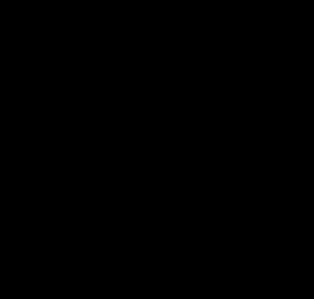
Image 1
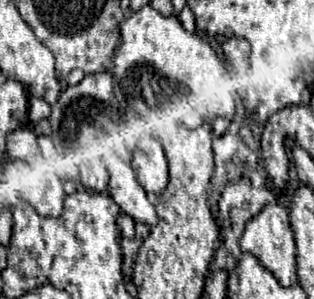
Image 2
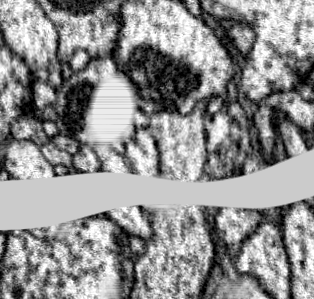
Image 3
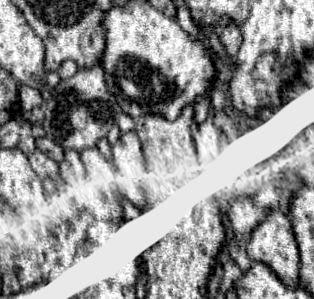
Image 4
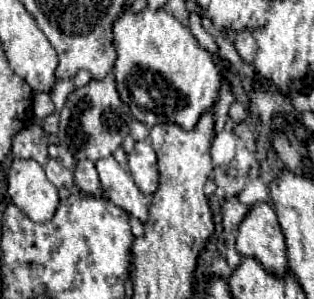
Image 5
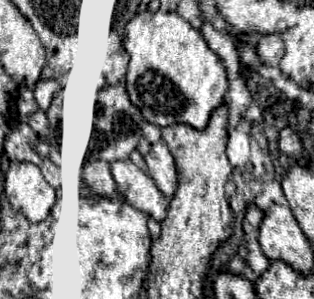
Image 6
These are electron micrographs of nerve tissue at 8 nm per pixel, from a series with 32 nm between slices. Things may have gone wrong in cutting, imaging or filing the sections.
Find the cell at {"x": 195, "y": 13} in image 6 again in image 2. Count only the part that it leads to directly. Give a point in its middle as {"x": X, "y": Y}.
{"x": 163, "y": 4}

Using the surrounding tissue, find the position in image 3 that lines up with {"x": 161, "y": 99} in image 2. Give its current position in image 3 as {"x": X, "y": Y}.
{"x": 164, "y": 77}

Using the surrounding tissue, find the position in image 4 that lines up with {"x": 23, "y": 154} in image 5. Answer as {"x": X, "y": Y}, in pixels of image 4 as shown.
{"x": 8, "y": 145}

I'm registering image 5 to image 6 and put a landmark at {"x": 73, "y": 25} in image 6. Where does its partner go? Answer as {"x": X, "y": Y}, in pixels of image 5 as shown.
{"x": 84, "y": 26}

